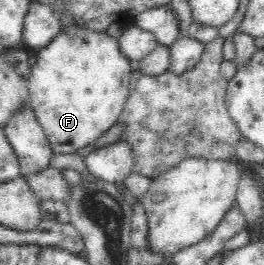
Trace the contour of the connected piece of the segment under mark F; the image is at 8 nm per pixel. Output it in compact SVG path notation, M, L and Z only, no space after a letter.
M61 23L58 34L37 53L26 80L31 108L55 153L75 153L116 122L129 95L132 71L116 37L104 30Z

